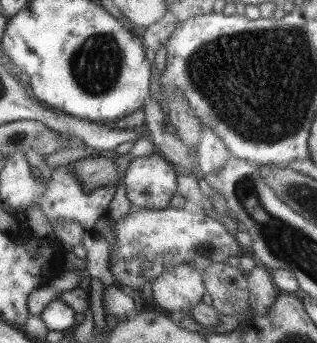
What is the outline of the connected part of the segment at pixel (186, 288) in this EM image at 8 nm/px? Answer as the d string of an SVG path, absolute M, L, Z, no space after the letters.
M185 263L168 268L160 276L152 281L154 301L162 307L164 313L170 313L178 310L185 312L192 311L192 306L198 304L205 293L205 283L201 272L194 266Z

